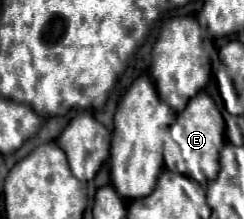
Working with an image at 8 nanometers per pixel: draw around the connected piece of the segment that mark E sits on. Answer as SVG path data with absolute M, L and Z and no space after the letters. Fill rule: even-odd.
M199 92L189 100L187 108L176 116L175 124L169 127L163 142L165 167L196 180L202 186L216 178L219 171L219 150L225 144L225 122L221 112L209 94Z

